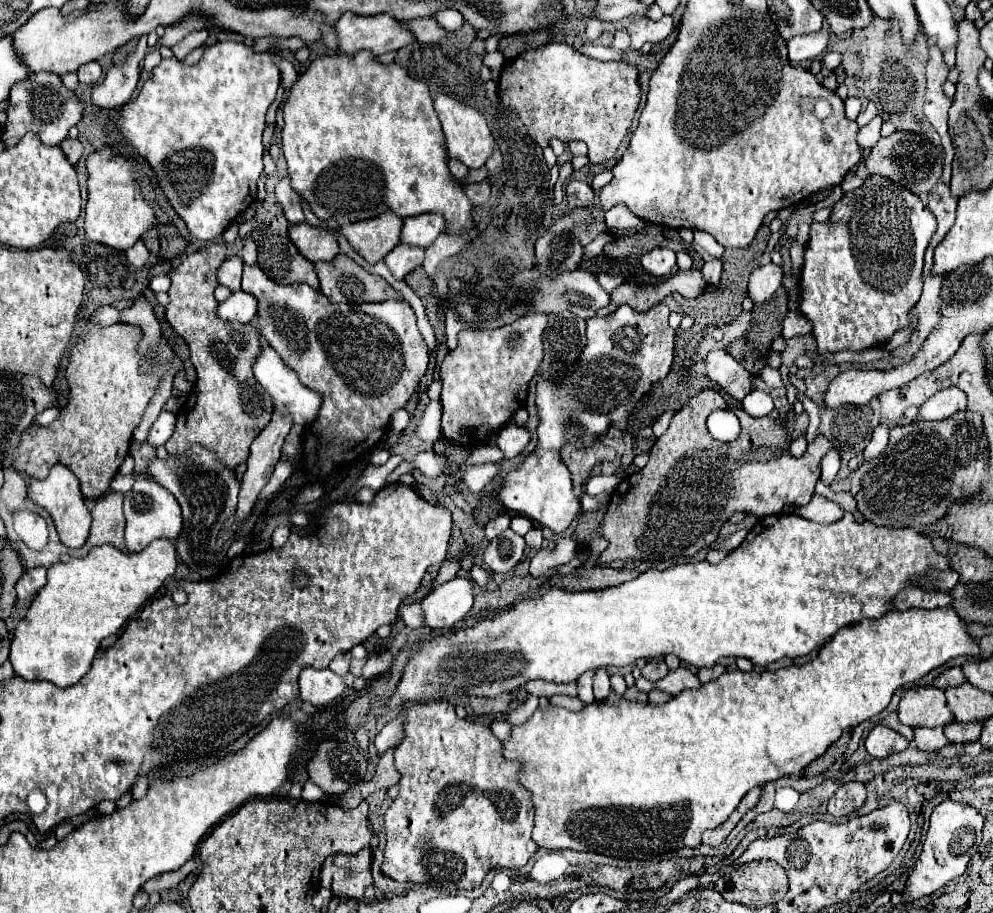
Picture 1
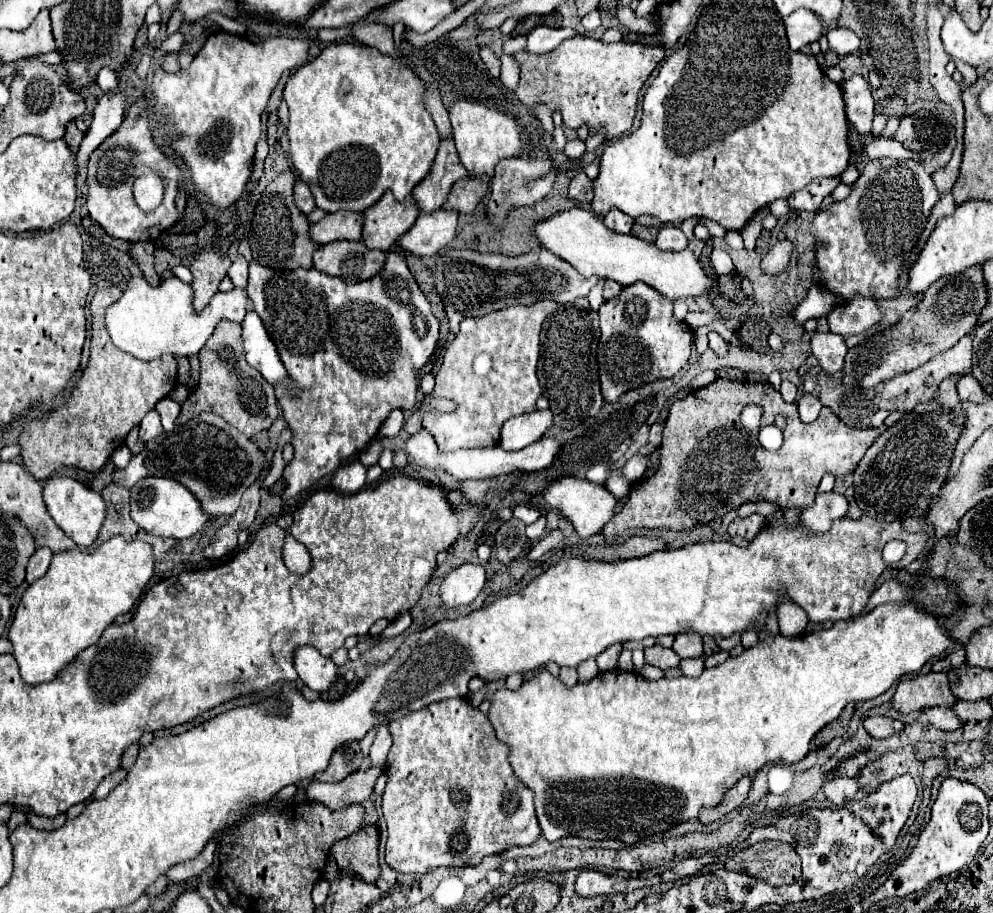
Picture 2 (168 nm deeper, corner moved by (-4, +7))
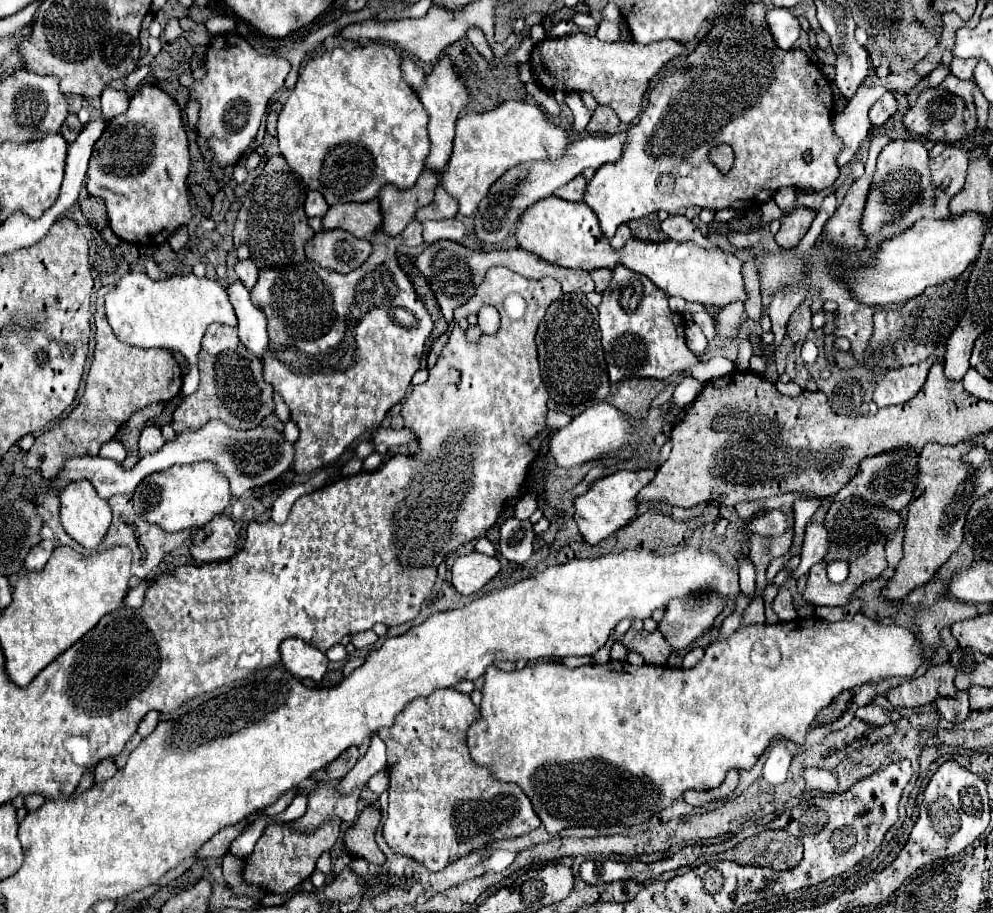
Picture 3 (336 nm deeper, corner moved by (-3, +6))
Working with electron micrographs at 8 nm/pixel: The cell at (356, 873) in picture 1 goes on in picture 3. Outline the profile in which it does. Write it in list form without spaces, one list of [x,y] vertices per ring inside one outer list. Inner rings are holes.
[[[369,805],[359,813],[355,825],[347,829],[347,833],[343,835],[343,845],[353,857],[367,859],[369,863],[375,863],[375,865],[385,863],[385,855],[379,851],[375,843],[375,831],[379,827],[379,817],[381,817],[379,811],[373,805]]]

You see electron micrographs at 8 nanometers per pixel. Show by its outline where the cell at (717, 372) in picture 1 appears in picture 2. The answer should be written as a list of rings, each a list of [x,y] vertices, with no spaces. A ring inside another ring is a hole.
[[[710,332],[708,334],[708,340],[710,340],[710,348],[718,354],[718,356],[724,356],[726,354],[726,350],[728,350],[728,342],[718,334],[718,332]]]

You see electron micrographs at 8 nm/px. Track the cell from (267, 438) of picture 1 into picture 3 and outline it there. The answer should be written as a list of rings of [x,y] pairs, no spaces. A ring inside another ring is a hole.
[[[215,517],[195,533],[189,551],[193,559],[201,563],[229,559],[237,551],[237,533],[233,533],[233,521],[229,517]]]

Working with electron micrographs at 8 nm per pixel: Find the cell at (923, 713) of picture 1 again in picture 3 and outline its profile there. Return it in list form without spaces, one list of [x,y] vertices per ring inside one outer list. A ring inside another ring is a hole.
[[[951,663],[929,667],[927,673],[919,679],[903,683],[887,693],[887,699],[893,709],[899,707],[921,707],[935,701],[937,697],[955,697],[957,689],[953,687],[955,669]]]

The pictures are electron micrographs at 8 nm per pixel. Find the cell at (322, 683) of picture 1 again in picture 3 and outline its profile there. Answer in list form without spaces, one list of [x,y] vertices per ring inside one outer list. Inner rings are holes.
[[[291,637],[291,639],[285,639],[281,645],[281,663],[295,677],[301,677],[301,679],[309,677],[315,683],[319,683],[327,671],[329,659],[325,657],[325,653],[305,643],[303,639]]]

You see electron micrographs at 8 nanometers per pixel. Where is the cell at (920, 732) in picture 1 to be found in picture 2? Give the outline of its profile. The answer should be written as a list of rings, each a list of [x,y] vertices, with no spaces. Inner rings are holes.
[[[946,706],[928,708],[926,716],[928,716],[928,722],[940,730],[956,730],[962,726],[960,718],[952,712],[952,708],[946,708]]]

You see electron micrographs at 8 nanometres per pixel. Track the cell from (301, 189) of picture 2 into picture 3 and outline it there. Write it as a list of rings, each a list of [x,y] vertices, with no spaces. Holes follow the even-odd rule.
[[[313,191],[307,193],[307,199],[305,199],[307,217],[323,217],[327,213],[327,209],[329,209],[329,205],[323,201],[321,193],[313,193]]]

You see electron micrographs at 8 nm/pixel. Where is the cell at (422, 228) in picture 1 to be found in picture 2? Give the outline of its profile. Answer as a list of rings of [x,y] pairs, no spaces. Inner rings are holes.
[[[440,138],[440,148],[434,158],[430,174],[412,190],[412,196],[416,198],[420,210],[434,212],[442,208],[440,204],[446,202],[444,198],[448,196],[452,184],[462,176],[468,176],[468,170],[458,160],[454,140]]]

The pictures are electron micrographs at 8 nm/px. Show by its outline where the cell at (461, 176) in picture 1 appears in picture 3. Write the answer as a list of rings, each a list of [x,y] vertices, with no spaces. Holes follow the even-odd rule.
[[[399,53],[399,57],[403,61],[401,63],[403,79],[407,81],[407,85],[411,85],[413,91],[419,91],[419,85],[423,85],[423,81],[425,81],[425,71],[413,59],[409,59],[405,53]]]

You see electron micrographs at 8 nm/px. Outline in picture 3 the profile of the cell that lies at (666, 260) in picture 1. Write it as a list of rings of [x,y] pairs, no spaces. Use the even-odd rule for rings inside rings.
[[[673,215],[673,219],[665,219],[661,223],[661,231],[673,239],[673,241],[693,241],[707,251],[719,249],[712,244],[705,236],[701,235],[701,231],[697,229],[697,225],[693,221],[689,221],[685,215]]]

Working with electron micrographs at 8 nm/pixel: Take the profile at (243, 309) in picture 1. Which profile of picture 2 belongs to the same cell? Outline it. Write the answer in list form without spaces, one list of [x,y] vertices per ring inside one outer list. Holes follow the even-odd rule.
[[[142,276],[130,278],[122,296],[106,308],[106,328],[112,342],[120,350],[140,360],[154,360],[164,354],[192,356],[200,352],[220,320],[226,318],[232,322],[242,322],[248,310],[248,296],[240,288],[232,288],[230,292],[216,292],[202,312],[194,310],[192,300],[192,286],[184,284],[176,276],[164,280],[156,288],[152,288]]]

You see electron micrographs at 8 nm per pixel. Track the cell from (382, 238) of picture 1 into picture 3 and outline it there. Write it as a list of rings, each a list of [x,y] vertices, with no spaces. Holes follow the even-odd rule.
[[[427,169],[421,173],[413,189],[399,191],[393,185],[385,185],[377,197],[383,217],[381,231],[387,233],[389,237],[399,235],[415,219],[415,211],[433,201],[433,193],[437,185],[439,185],[439,175]]]

